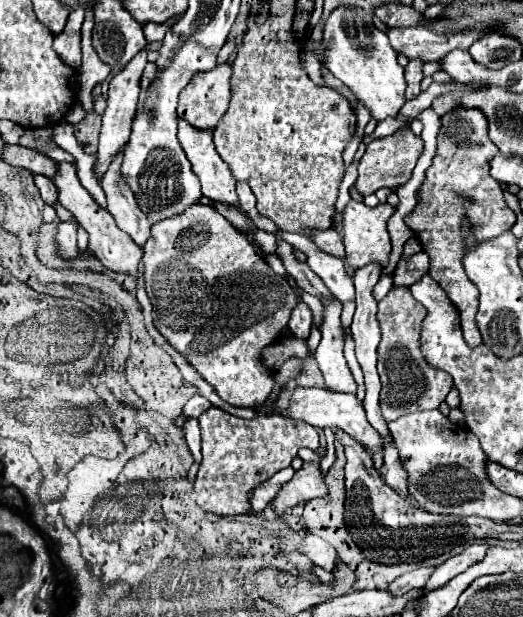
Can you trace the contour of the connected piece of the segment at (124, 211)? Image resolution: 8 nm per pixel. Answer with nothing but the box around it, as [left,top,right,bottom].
[100,152,150,246]

